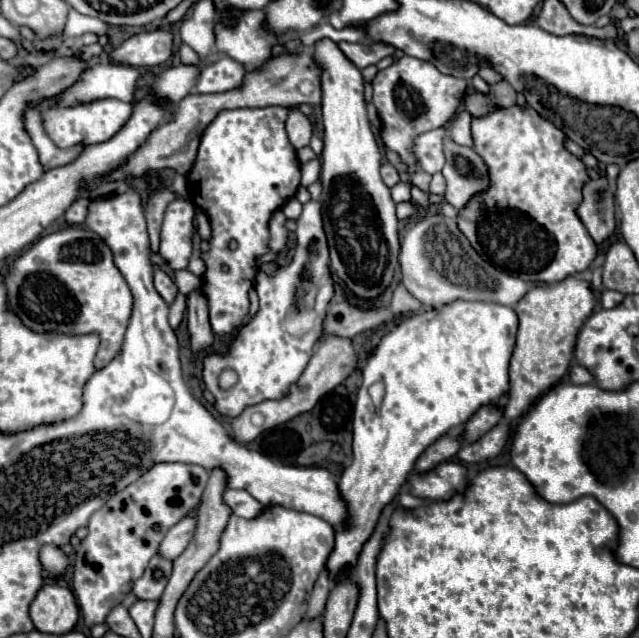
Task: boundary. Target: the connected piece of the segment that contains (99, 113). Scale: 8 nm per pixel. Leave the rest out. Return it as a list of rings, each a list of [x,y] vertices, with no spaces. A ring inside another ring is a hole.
[[[103,99],[103,101],[93,101],[87,105],[75,105],[75,107],[53,107],[51,103],[43,103],[41,105],[41,113],[43,113],[43,125],[51,137],[51,141],[57,147],[71,147],[75,143],[105,143],[111,137],[115,137],[115,133],[119,133],[123,129],[123,125],[129,121],[131,113],[133,113],[133,105],[131,103],[121,103],[115,99]]]

